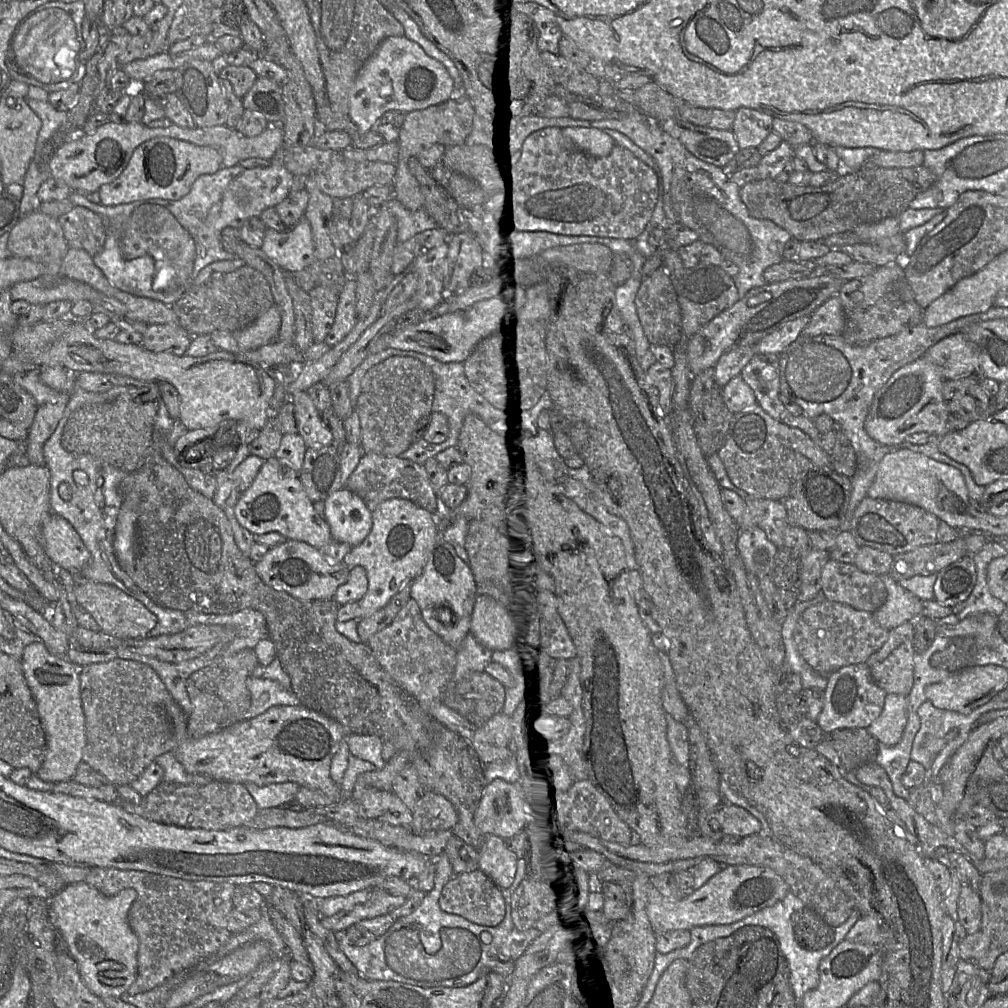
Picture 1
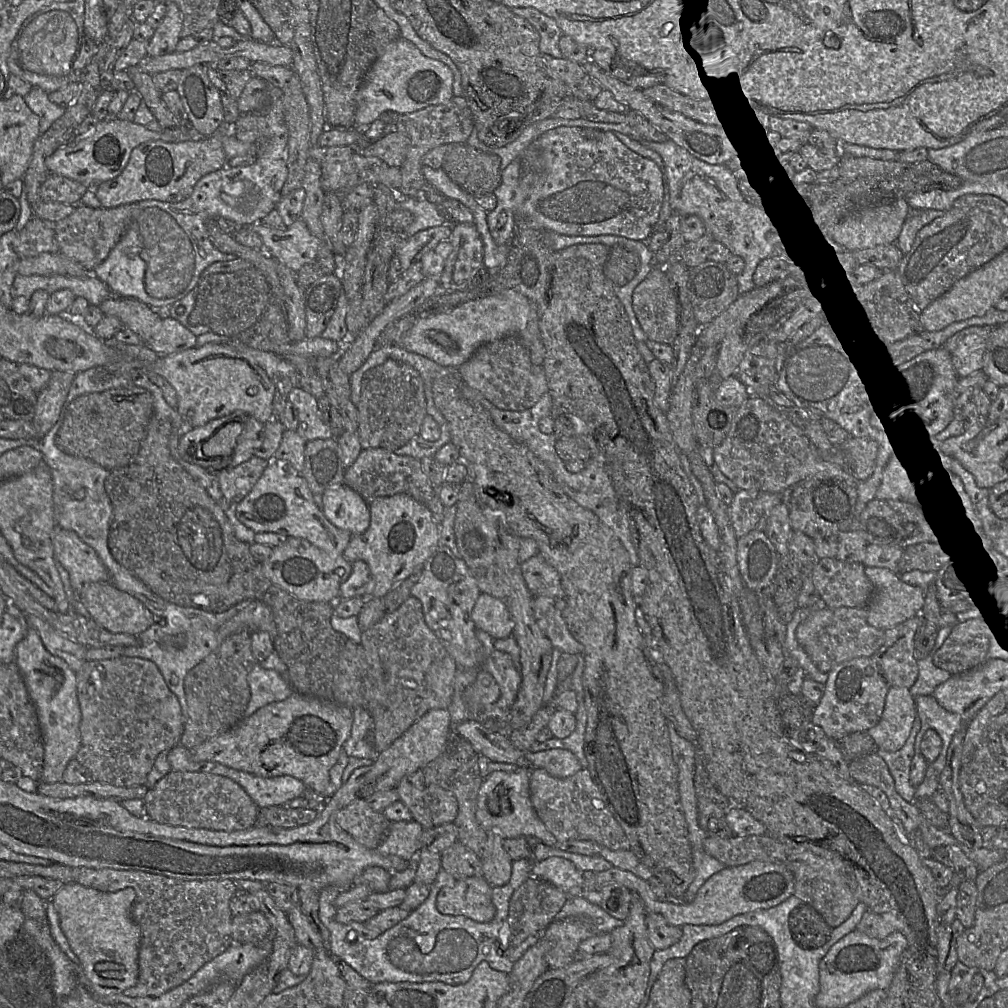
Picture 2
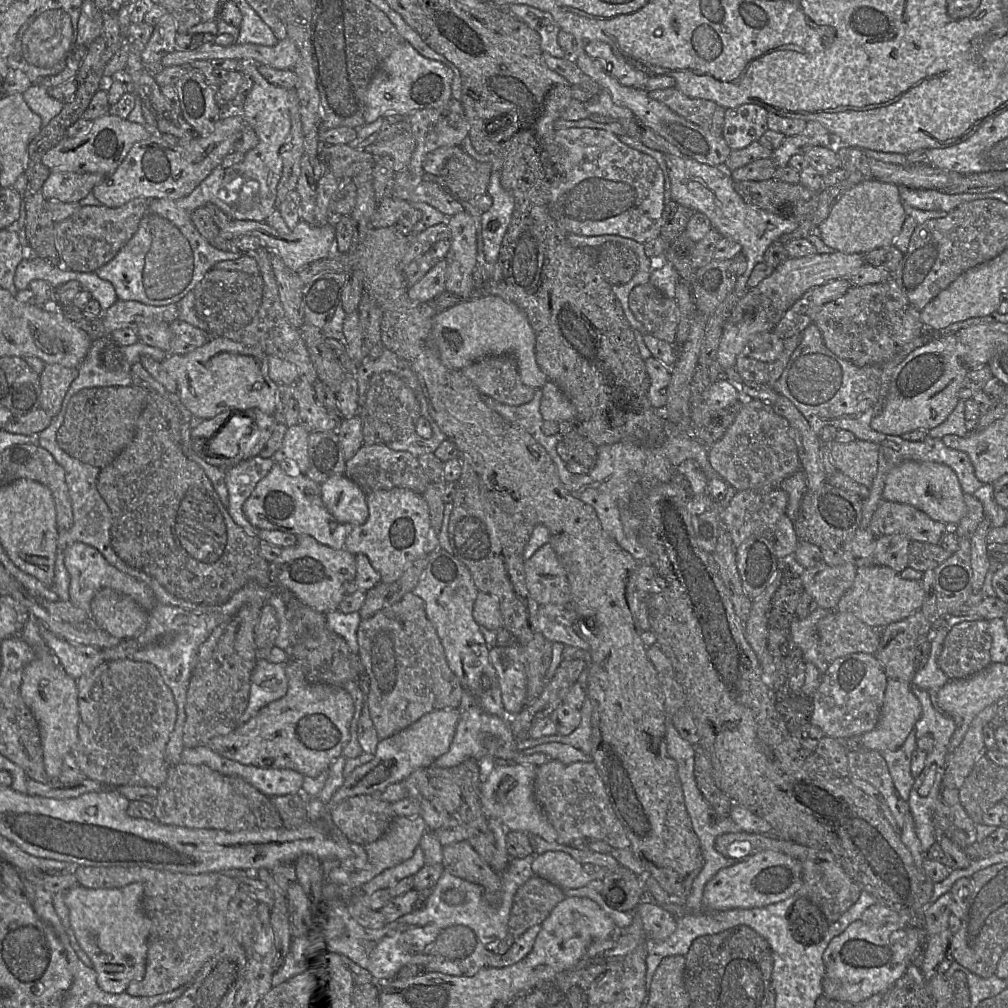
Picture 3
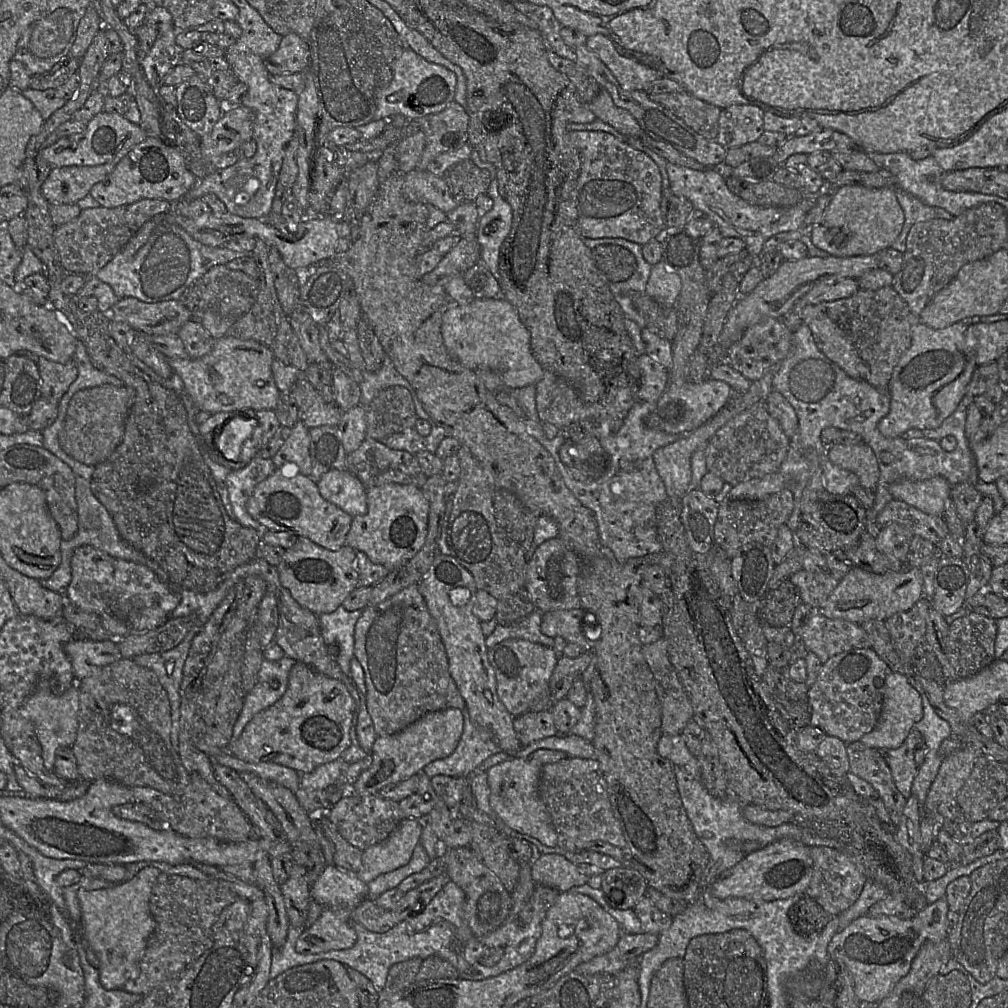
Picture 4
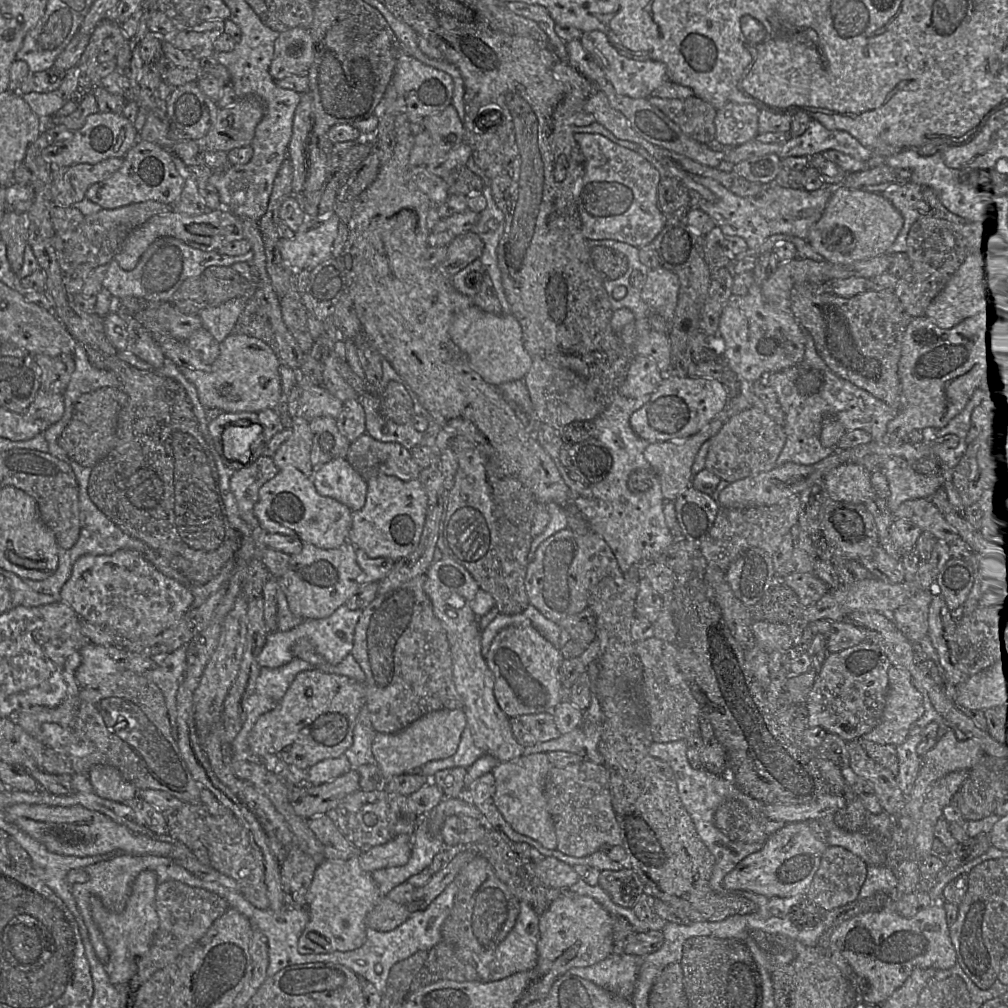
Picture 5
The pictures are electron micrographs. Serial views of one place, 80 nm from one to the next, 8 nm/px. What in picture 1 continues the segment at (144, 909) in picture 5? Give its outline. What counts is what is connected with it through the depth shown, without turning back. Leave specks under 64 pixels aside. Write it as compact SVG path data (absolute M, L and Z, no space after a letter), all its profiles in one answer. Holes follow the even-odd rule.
M83 881L66 885L50 900L50 922L76 961L86 987L101 999L120 997L136 979L139 939L128 923L128 912L136 898L133 888L106 896Z

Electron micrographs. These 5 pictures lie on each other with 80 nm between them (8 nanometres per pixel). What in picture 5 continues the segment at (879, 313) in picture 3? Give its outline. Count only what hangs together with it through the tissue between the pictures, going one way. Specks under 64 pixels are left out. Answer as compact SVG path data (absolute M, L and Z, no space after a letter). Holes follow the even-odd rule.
M804 282L792 288L789 309L803 329L813 338L817 353L832 372L883 401L896 413L901 409L903 399L898 363L905 330L912 317L906 313L893 290L867 290L844 298L825 292L822 284Z

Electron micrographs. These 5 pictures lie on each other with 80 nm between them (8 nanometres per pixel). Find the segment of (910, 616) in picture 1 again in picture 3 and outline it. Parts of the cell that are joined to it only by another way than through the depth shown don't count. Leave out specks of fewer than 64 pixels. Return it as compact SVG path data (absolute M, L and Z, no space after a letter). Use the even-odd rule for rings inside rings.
M871 565L857 567L855 580L840 599L836 610L851 613L872 628L883 629L887 625L901 621L920 610L923 601L922 580L907 580L889 567Z

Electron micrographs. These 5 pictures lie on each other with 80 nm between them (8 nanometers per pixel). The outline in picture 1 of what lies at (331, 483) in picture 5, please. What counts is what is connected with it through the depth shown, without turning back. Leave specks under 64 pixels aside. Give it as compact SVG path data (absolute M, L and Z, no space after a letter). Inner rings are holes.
M346 487L324 501L325 520L334 540L355 547L363 542L372 528L372 512L365 502Z

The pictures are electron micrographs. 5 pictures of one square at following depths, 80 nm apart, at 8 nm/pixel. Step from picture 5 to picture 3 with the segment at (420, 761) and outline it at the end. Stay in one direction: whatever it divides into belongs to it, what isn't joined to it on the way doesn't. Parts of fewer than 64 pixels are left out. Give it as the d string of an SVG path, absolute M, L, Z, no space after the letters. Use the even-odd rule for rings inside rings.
M458 708L435 710L393 736L380 740L373 760L357 767L346 777L343 785L325 805L327 812L347 798L373 795L390 784L402 782L417 769L430 767L438 757L449 750L459 717Z

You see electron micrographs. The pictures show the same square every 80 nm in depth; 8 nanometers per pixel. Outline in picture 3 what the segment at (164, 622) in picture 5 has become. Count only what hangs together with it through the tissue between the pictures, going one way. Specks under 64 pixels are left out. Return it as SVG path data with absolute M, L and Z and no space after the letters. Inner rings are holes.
M80 542L70 545L64 553L64 565L70 576L69 601L87 613L90 613L91 600L95 594L104 588L110 588L132 598L147 613L150 613L156 606L155 595L148 585L120 572L110 565L102 554L92 546Z

